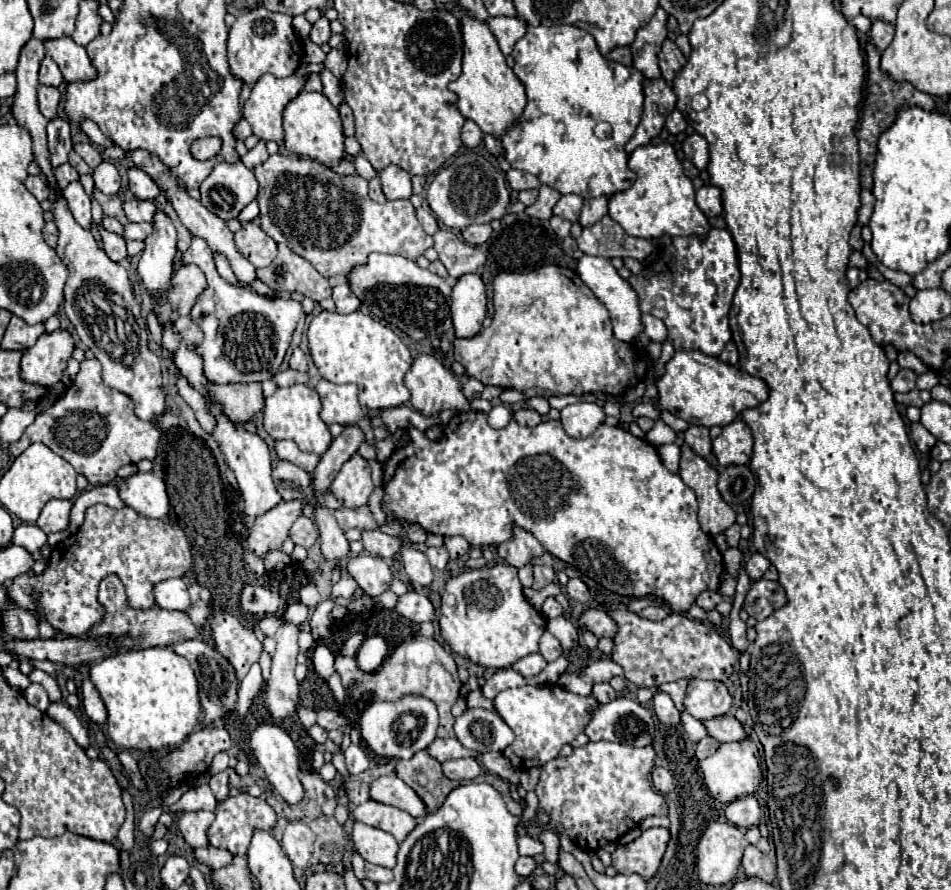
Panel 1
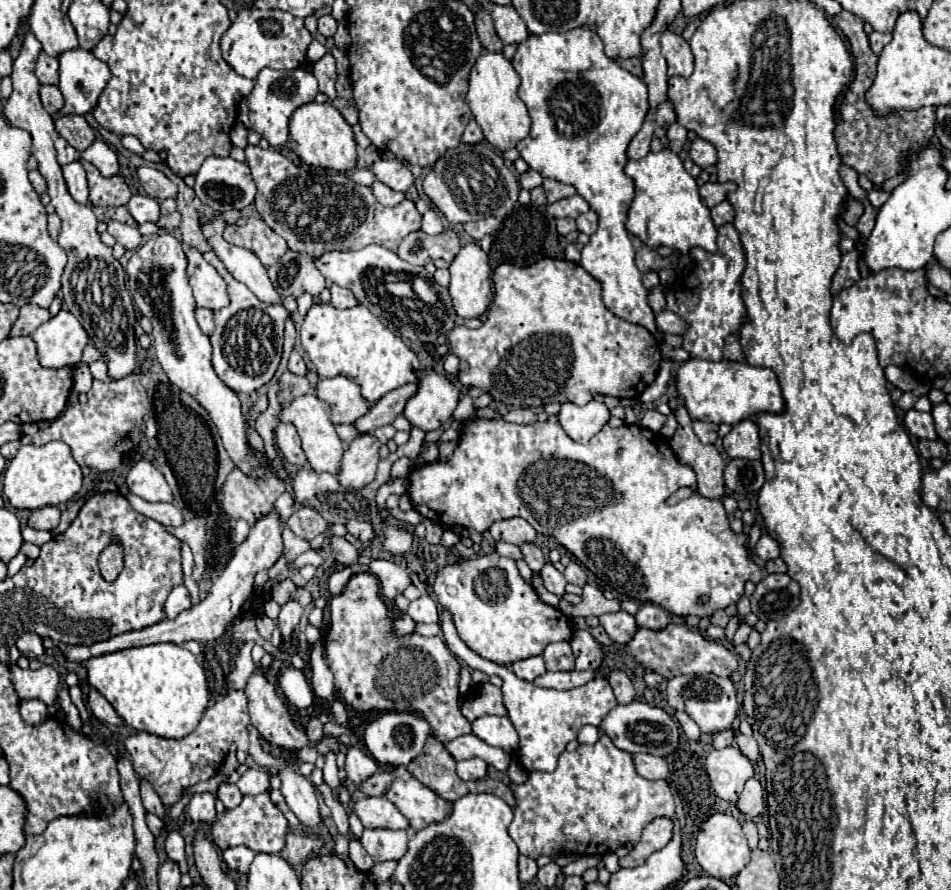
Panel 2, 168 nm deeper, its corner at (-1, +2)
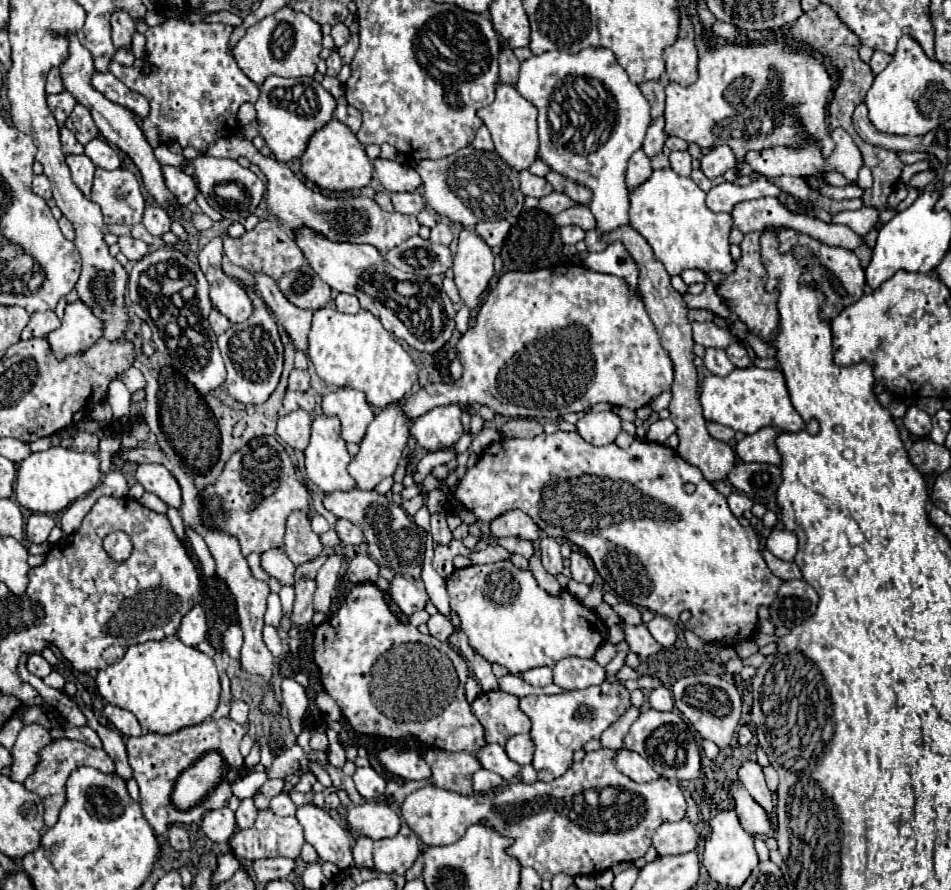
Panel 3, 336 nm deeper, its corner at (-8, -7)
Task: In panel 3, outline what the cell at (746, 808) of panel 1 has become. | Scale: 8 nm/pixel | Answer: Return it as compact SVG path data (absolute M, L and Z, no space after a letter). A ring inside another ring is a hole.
M746 761L738 771L738 779L752 795L752 799L756 799L756 803L760 803L760 807L764 807L764 811L770 815L774 809L774 799L772 799L772 791L764 781L760 765L756 761Z

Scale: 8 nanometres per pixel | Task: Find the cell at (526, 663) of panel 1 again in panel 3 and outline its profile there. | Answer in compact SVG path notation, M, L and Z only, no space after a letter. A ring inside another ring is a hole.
M534 667L522 673L522 679L532 687L546 687L552 683L552 669L550 667Z

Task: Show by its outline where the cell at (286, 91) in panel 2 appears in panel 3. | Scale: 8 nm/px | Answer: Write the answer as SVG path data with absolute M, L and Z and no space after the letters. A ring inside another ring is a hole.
M272 75L260 85L260 97L256 101L258 131L278 161L290 161L304 153L308 137L332 119L334 109L334 97L312 77L284 79Z

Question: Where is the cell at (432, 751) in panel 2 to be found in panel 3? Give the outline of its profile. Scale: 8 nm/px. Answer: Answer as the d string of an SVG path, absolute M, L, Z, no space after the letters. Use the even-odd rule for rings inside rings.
M428 749L424 753L426 763L432 769L432 785L448 789L460 795L472 795L472 775L480 769L478 759L472 753L450 753L444 749Z

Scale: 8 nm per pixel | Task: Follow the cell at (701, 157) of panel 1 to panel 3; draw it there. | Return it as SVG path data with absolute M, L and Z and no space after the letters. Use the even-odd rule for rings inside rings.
M720 145L714 147L710 151L706 151L700 159L700 169L708 179L714 179L718 175L724 175L728 169L732 169L736 165L736 157L734 151L728 145Z

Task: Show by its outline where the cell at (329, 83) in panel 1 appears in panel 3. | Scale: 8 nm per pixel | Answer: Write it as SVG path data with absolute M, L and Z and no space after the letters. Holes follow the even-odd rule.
M334 49L334 53L326 59L326 65L328 65L326 75L328 75L328 77L336 77L338 71L340 71L340 67L342 67L342 59L340 59L340 55L336 53L336 49Z

